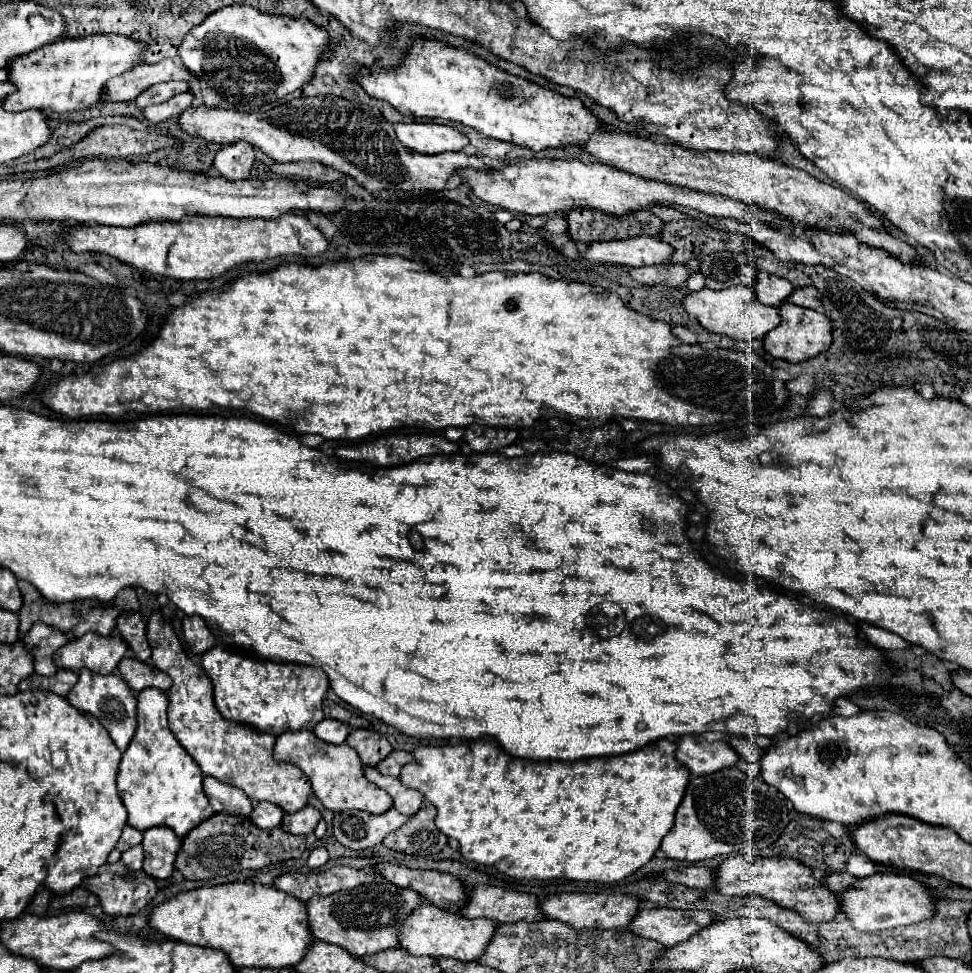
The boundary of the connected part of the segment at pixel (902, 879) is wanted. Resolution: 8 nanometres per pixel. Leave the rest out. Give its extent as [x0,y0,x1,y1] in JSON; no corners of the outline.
[838,873,934,933]

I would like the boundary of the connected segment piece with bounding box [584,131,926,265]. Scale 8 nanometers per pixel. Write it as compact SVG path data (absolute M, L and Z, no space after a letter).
M614 131L594 133L590 143L584 145L584 151L594 155L602 163L618 167L620 171L640 175L644 179L690 187L702 193L720 193L742 203L752 203L752 205L776 211L778 215L794 223L806 223L808 227L818 227L822 231L832 231L832 233L834 231L850 233L860 243L870 245L874 249L886 249L886 253L890 253L892 257L898 257L900 261L910 261L916 265L926 263L926 259L916 251L916 247L888 233L886 227L882 225L882 219L870 207L860 203L856 197L852 197L840 187L814 179L810 173L802 169L782 165L780 161L774 161L770 157L762 157L754 153L734 155L734 153L720 153L720 151L694 153L678 145L654 143L638 135L630 135L630 133L620 135Z

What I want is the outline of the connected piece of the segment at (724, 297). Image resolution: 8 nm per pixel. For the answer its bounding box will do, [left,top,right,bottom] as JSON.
[684,285,782,343]

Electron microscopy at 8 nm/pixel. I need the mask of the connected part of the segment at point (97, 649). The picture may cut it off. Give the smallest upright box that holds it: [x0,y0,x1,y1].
[54,633,128,675]

